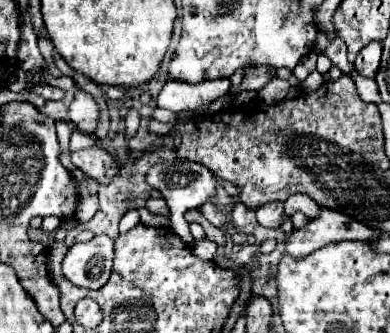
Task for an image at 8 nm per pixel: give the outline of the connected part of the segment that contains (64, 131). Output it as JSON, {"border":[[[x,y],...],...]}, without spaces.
{"border":[[[59,119],[55,125],[57,125],[57,135],[59,135],[61,149],[67,149],[69,147],[69,137],[71,137],[71,125],[63,119]]]}

